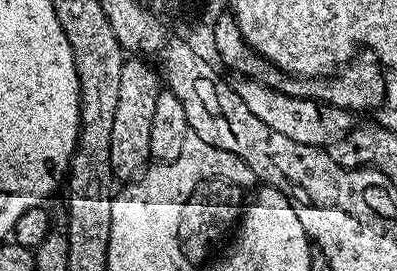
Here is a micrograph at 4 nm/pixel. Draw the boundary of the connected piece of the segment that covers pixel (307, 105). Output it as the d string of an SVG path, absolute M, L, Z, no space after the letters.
M236 76L234 80L233 87L237 95L241 95L241 103L245 103L245 107L249 107L249 111L253 111L253 115L257 115L261 123L265 123L265 127L273 127L273 131L289 135L293 143L326 147L331 142L348 136L353 128L352 114L348 110L336 109L306 97L290 97L248 77Z

